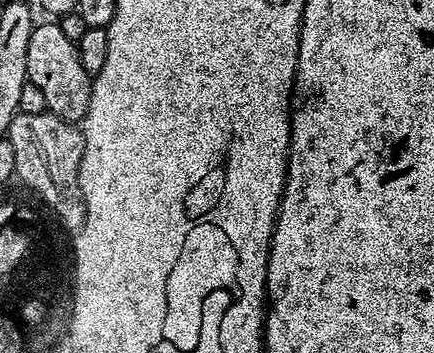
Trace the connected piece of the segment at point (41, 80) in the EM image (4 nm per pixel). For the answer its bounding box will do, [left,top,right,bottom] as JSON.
[25,22,93,122]

